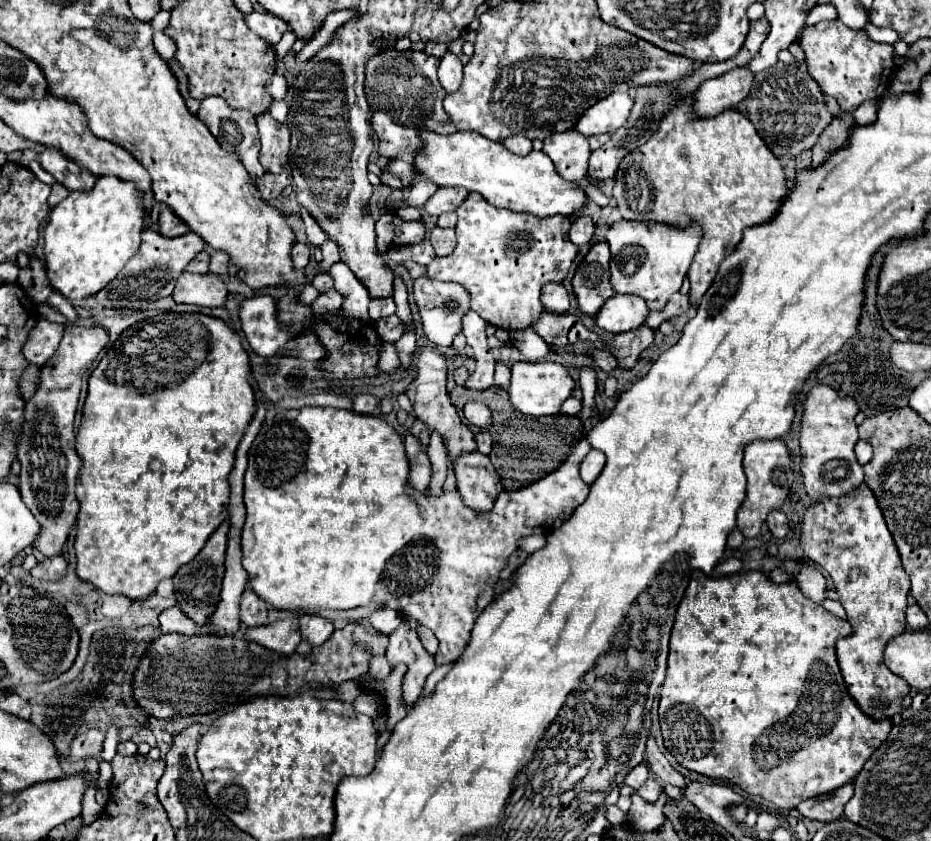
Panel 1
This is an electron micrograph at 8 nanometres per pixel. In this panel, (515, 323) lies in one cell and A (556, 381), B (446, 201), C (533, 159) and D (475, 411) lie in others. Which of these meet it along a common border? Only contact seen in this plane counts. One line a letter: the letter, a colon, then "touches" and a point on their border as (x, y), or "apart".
A: apart
B: touches (462, 202)
C: touches (517, 211)
D: apart

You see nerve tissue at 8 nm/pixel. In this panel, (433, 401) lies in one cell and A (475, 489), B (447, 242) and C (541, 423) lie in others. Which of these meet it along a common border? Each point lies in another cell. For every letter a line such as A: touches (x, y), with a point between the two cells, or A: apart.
A: touches (463, 452)
B: apart
C: touches (453, 404)

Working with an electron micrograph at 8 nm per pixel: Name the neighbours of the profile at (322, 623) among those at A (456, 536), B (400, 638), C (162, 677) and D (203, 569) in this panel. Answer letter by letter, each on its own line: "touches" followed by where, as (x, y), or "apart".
A: touches (309, 612)
B: apart
C: touches (326, 640)
D: apart

